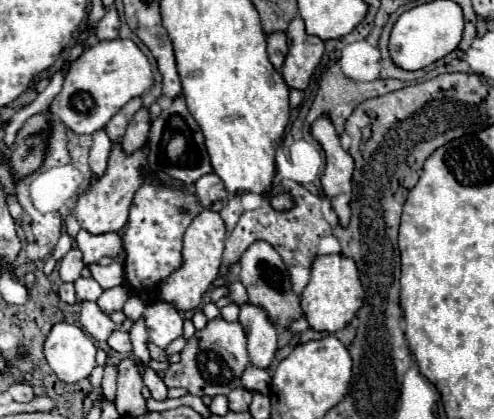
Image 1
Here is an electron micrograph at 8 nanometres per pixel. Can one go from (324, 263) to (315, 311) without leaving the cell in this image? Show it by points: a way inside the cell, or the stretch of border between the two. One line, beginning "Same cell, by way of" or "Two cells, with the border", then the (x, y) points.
Same cell, by way of (319, 281), (319, 312)

